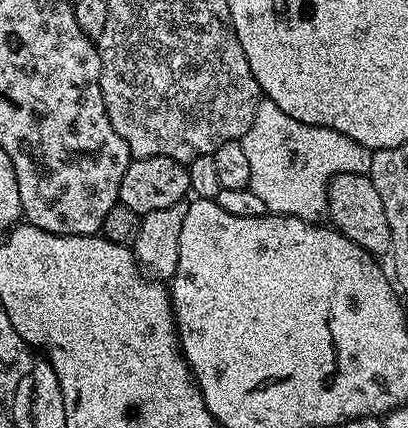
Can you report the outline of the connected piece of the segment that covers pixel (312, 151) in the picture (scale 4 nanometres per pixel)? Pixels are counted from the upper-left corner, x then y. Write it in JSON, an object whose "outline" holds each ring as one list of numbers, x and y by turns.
{"outline":[[261,99,256,118,240,143,248,158,250,189,266,204,266,211,280,216,295,216,311,222,327,215,328,186,340,174,367,175,372,166,371,149,352,142,344,134,324,126,312,126,288,118,276,102]]}

